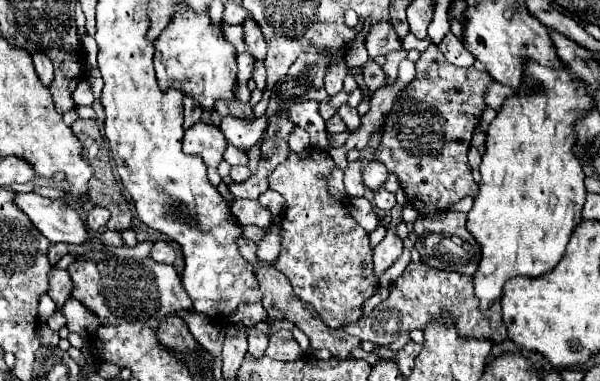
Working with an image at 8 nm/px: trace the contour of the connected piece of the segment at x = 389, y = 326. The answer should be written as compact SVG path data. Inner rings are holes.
M411 262L405 268L405 272L393 282L389 298L377 304L369 316L363 316L361 320L345 326L345 332L351 336L357 336L359 340L369 340L369 342L375 342L377 346L385 346L403 332L425 330L425 326L433 320L455 324L459 336L465 336L465 338L483 336L485 340L491 340L495 344L507 338L499 304L493 304L485 314L479 312L479 302L473 296L471 276L437 270L427 266L425 262ZM443 312L447 314L445 318L443 318Z

